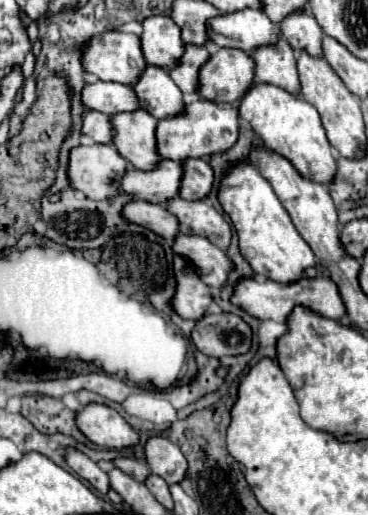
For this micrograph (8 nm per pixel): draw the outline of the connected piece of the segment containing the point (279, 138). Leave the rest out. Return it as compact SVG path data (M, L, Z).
M257 83L241 99L239 115L263 139L265 147L285 157L299 171L301 177L319 181L323 185L333 183L335 173L337 173L337 161L333 157L331 145L327 141L327 133L323 129L317 109L309 105L303 97L295 97L275 85Z

